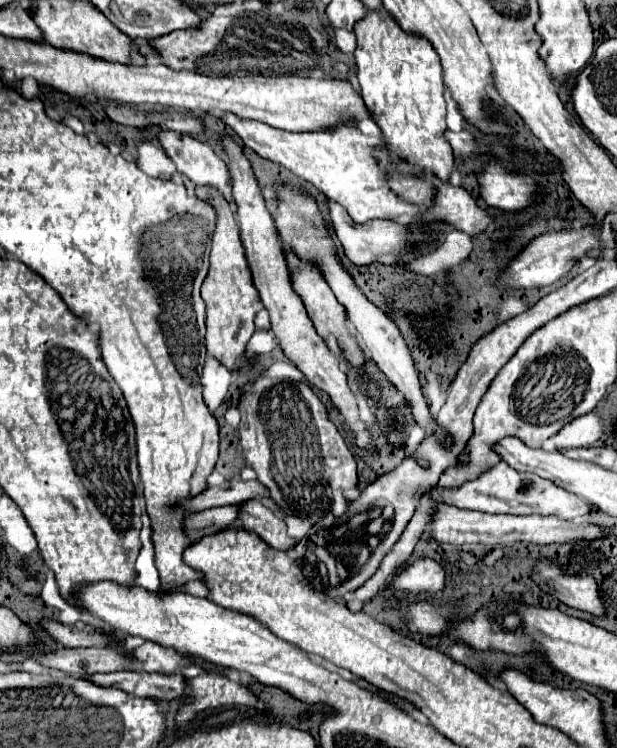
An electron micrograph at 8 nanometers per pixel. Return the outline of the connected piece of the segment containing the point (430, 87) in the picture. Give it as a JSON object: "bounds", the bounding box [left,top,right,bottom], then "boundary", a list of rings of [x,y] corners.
{"bounds":[354,10,454,180],"boundary":[[[368,10],[366,16],[356,22],[354,34],[358,40],[354,56],[362,88],[360,94],[388,144],[388,148],[376,150],[376,158],[402,158],[448,180],[454,168],[454,156],[448,142],[442,138],[446,130],[442,66],[430,40],[404,32],[390,14],[382,18],[382,10]]]}

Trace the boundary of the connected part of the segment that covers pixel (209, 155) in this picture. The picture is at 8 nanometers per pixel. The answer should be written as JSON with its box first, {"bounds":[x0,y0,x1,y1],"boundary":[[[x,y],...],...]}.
{"bounds":[158,128,232,202],"boundary":[[[168,128],[160,130],[158,142],[176,164],[178,172],[186,174],[194,184],[210,184],[218,188],[228,202],[232,202],[224,160],[220,160],[208,144],[190,134],[180,134]]]}

